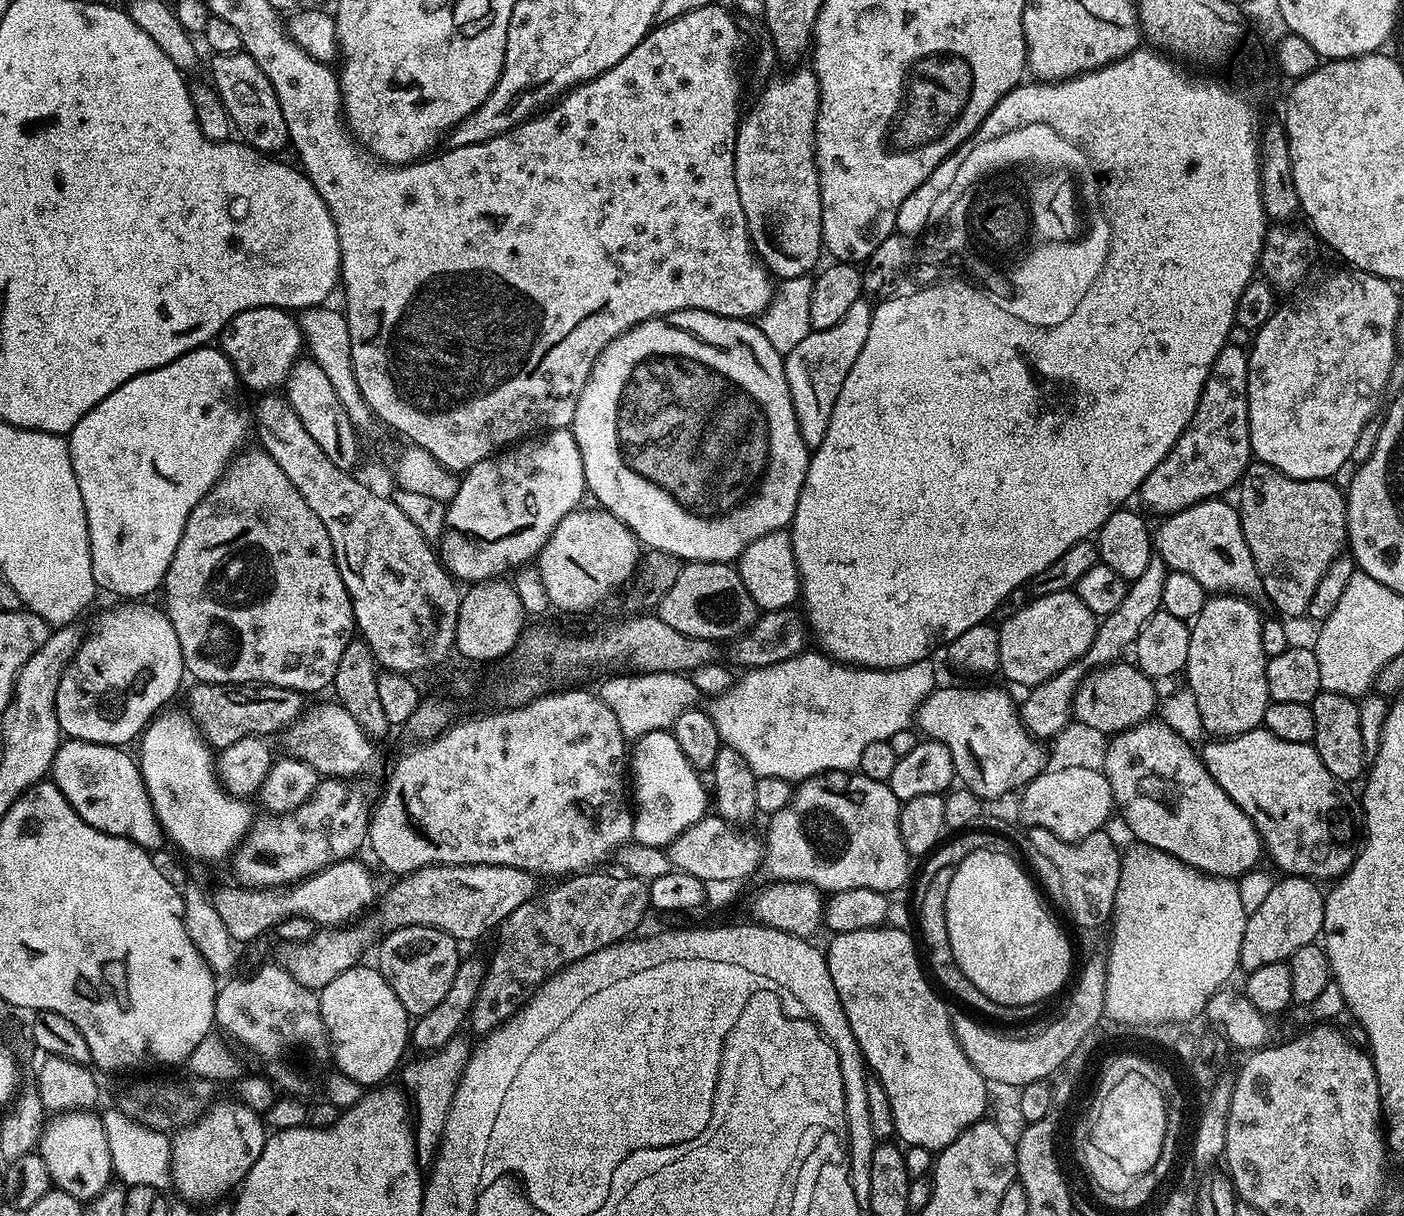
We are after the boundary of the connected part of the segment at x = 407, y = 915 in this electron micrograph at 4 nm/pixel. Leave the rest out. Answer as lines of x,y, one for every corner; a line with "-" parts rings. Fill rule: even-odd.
431,864
401,875
397,880
400,881
381,898
380,905
378,900
363,918
343,926
321,927
309,940
281,943
279,967
302,986
319,990
334,982
338,974
357,967
363,961
360,959
364,951
372,943
373,947
391,928
430,926
450,934
458,942
476,940
492,919
504,921
538,892
537,877
533,873
501,864

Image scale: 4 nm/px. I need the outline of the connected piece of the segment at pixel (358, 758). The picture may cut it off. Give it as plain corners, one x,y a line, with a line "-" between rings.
339,702
316,704
305,707
287,729
288,748
293,757
306,762
321,777
348,778
355,775
360,767
372,756
373,741
346,714

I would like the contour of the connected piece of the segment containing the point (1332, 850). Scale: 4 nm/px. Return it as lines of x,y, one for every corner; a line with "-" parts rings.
1261,726
1244,732
1240,736
1230,736
1227,738
1216,738
1202,748
1202,759
1206,770
1214,778
1214,782
1218,786
1222,786
1222,790
1226,790
1226,794
1242,809
1249,818
1252,819
1252,824
1256,828
1256,832
1260,835
1260,842
1266,856
1273,860
1278,867
1281,868
1281,873
1290,876
1307,876
1316,882
1331,881
1333,878
1339,878
1351,868
1356,861
1357,849
1352,848
1352,819
1353,813
1346,810
1344,805
1346,796
1344,792
1345,785
1334,778
1334,774
1330,774
1330,770
1326,770
1326,766
1322,766
1322,758
1316,753
1315,747
1312,744
1299,744
1298,742
1286,742
1282,738
1278,738
1274,734
1270,734
1267,728

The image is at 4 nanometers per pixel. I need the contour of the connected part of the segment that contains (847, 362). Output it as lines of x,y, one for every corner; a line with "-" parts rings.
867,299
856,300
842,322
810,331
798,346
784,356
784,373
796,422
809,449
819,446
826,434
826,426
830,426
830,414
834,410
838,390
842,390
842,382
846,382
846,374
850,374
850,366
854,366
858,354
862,354
866,334
870,334
872,309
873,305

